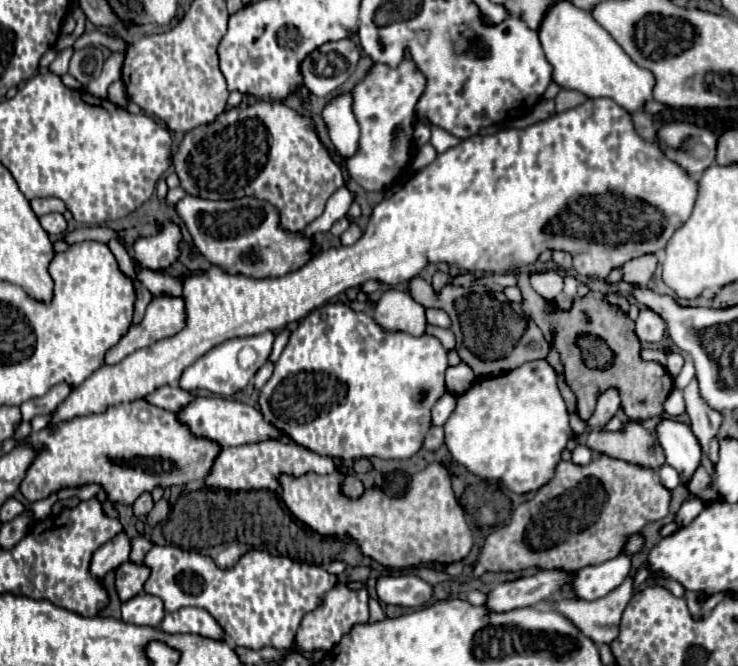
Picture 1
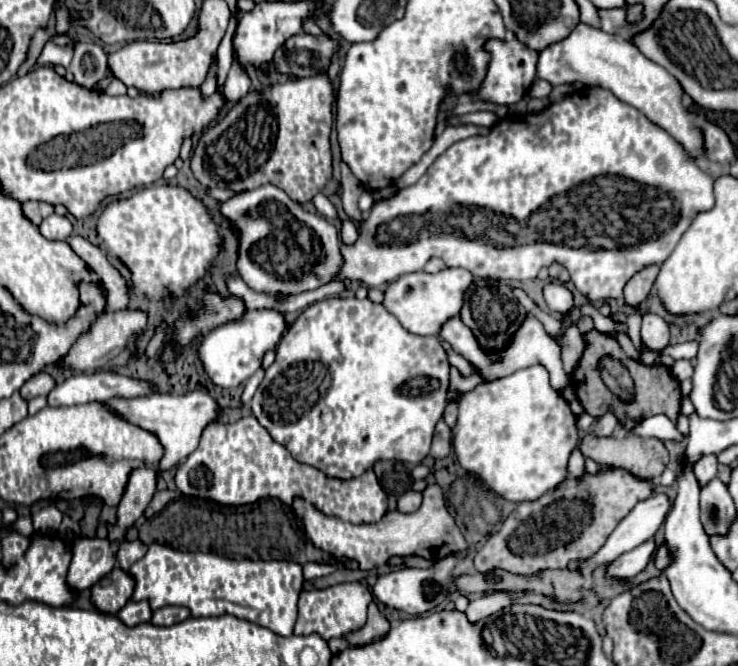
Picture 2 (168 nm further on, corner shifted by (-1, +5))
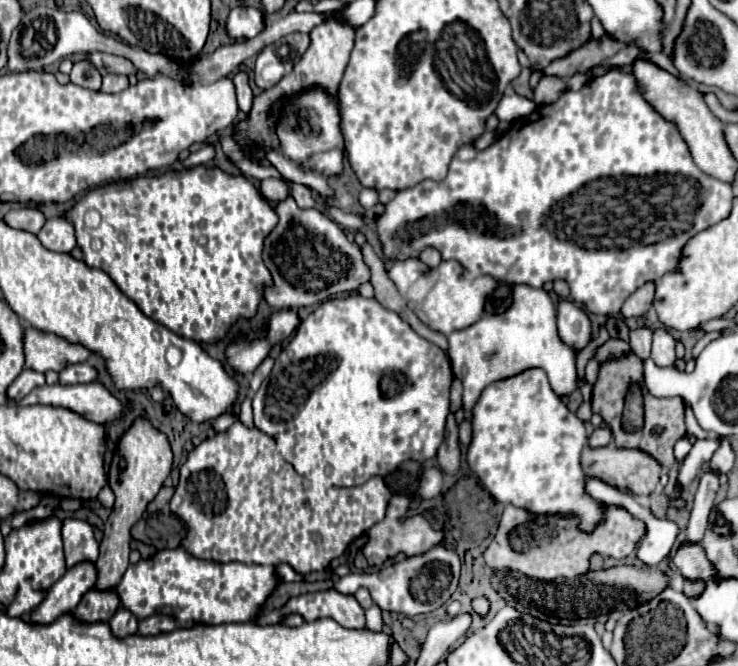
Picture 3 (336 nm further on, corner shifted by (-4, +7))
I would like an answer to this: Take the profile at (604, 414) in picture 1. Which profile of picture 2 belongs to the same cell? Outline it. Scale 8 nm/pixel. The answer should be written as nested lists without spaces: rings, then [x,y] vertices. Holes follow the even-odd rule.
[[[605,413],[601,419],[597,419],[595,427],[593,427],[593,433],[597,437],[611,437],[617,429],[617,419],[613,413]]]

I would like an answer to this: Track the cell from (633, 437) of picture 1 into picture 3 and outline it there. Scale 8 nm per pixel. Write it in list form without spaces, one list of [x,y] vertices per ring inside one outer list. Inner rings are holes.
[[[586,445],[582,449],[582,469],[586,475],[596,477],[596,479],[600,479],[612,487],[628,487],[638,497],[650,495],[658,487],[660,473],[662,473],[662,465],[652,455],[648,455],[646,451],[622,449],[616,445],[604,445],[604,447]]]

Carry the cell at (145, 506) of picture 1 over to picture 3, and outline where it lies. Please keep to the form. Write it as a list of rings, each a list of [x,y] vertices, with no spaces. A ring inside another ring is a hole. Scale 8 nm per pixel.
[[[138,419],[120,439],[120,445],[116,445],[112,461],[108,465],[108,477],[110,487],[116,495],[116,503],[112,509],[112,515],[108,517],[104,525],[104,539],[100,543],[100,557],[96,561],[98,565],[98,589],[114,589],[122,573],[128,567],[128,555],[130,555],[130,529],[132,525],[142,517],[148,503],[156,497],[160,491],[164,479],[170,475],[172,467],[172,451],[168,445],[168,439],[164,433],[156,431],[150,423]]]

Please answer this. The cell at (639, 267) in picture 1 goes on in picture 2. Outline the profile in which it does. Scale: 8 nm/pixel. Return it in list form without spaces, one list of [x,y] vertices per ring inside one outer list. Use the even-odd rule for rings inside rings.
[[[651,265],[643,271],[639,271],[625,287],[625,301],[627,305],[631,307],[637,307],[641,301],[645,301],[645,297],[649,295],[651,287],[653,287],[653,281],[657,277],[657,271],[659,271],[659,265]]]

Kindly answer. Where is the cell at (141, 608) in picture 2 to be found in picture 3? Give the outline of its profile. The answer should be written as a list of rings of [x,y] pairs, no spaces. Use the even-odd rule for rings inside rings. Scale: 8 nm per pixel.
[[[120,607],[116,615],[110,619],[110,627],[114,629],[116,637],[128,637],[130,633],[138,631],[138,617],[132,611]]]

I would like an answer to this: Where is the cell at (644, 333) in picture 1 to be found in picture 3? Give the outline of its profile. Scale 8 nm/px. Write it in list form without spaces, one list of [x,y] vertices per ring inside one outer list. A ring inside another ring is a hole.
[[[656,329],[652,333],[652,359],[656,361],[656,365],[662,365],[662,367],[672,365],[676,359],[674,347],[676,347],[676,341],[666,329]]]

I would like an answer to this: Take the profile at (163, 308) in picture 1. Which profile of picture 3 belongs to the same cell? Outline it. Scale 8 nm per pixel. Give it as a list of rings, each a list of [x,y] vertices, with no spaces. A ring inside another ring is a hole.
[[[30,323],[26,325],[26,337],[24,337],[24,353],[26,353],[26,367],[46,373],[46,371],[62,371],[66,365],[84,363],[86,359],[96,357],[88,347],[82,343],[70,343],[64,337],[58,337],[54,333],[46,333],[40,329],[34,329]]]

